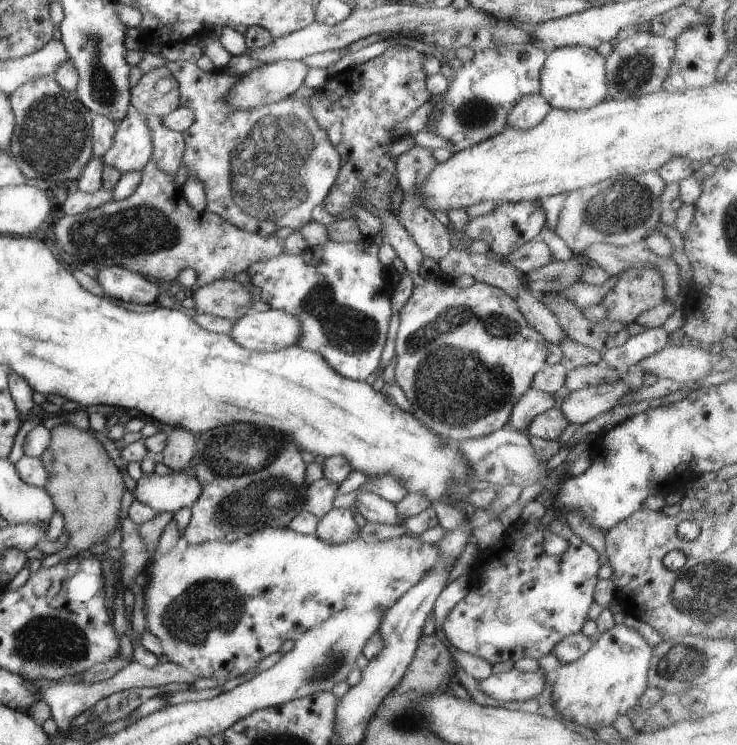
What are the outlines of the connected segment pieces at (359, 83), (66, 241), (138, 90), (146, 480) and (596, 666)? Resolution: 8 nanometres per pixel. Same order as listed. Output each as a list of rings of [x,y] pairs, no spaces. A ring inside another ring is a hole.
[[[395,46],[384,53],[355,67],[341,71],[335,75],[328,75],[322,86],[314,87],[314,92],[302,100],[309,103],[311,113],[318,124],[328,133],[330,142],[338,151],[341,158],[341,169],[334,184],[330,187],[321,207],[332,216],[340,216],[342,212],[352,206],[370,205],[381,211],[391,211],[392,200],[390,194],[398,184],[396,157],[390,156],[394,144],[403,137],[394,132],[397,122],[408,118],[422,104],[429,102],[433,96],[427,89],[425,80],[427,74],[423,69],[423,54],[414,48],[399,50]]]
[[[152,159],[145,164],[141,175],[138,188],[128,198],[121,201],[112,199],[85,213],[65,216],[54,224],[55,244],[61,253],[75,263],[94,262],[98,267],[122,267],[160,282],[176,282],[178,273],[190,267],[197,272],[196,286],[201,287],[217,280],[233,279],[237,272],[246,270],[253,262],[274,258],[285,251],[285,240],[278,239],[275,234],[262,237],[230,224],[217,214],[206,210],[197,212],[191,208],[182,188],[174,184],[174,175],[158,170]]]
[[[167,65],[144,73],[131,90],[131,104],[145,116],[166,116],[181,105],[179,88]]]
[[[160,468],[158,472],[154,472],[148,476],[143,475],[137,481],[135,498],[141,503],[155,508],[157,512],[170,511],[175,513],[181,508],[191,507],[198,500],[202,491],[203,486],[201,482],[191,471],[168,471]]]
[[[615,623],[610,630],[599,634],[581,657],[560,666],[553,673],[551,702],[557,716],[594,729],[609,727],[618,716],[628,715],[648,688],[652,651],[653,647],[646,643],[637,630],[624,623]]]

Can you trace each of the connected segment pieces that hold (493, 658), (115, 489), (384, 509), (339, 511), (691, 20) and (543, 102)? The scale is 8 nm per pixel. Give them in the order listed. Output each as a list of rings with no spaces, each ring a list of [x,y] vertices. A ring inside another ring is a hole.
[[[556,516],[551,521],[548,528],[544,528],[541,523],[530,524],[522,523],[520,520],[512,527],[508,528],[502,535],[497,546],[490,547],[482,550],[482,560],[480,557],[476,558],[475,563],[470,570],[469,576],[472,580],[467,596],[461,599],[454,607],[450,610],[450,613],[446,616],[443,624],[443,630],[440,631],[440,636],[448,643],[461,650],[462,652],[473,654],[474,656],[487,660],[492,666],[498,664],[498,662],[506,662],[506,660],[512,660],[516,662],[518,659],[524,657],[530,657],[538,660],[542,656],[547,655],[551,652],[552,648],[556,646],[564,637],[571,634],[580,632],[584,623],[587,621],[588,611],[590,610],[590,604],[594,602],[594,587],[598,584],[598,570],[600,570],[600,555],[598,552],[590,546],[590,544],[584,542],[579,535],[576,535],[570,525],[568,525],[565,517]],[[548,529],[552,534],[562,536],[569,542],[568,549],[562,555],[548,555],[544,551],[544,536],[548,532]]]
[[[62,423],[51,430],[49,447],[41,454],[47,472],[44,486],[56,511],[65,518],[64,530],[69,537],[65,546],[85,551],[100,543],[105,549],[106,536],[116,535],[121,524],[121,500],[125,493],[124,478],[92,430],[83,431]]]
[[[362,491],[353,504],[358,508],[360,514],[370,522],[378,524],[400,524],[399,512],[394,503],[375,492]]]
[[[333,508],[318,522],[316,536],[329,543],[345,543],[359,537],[360,528],[349,508]]]
[[[680,5],[667,10],[651,20],[650,31],[654,34],[675,40],[691,26],[704,23],[704,18],[697,10]]]
[[[540,94],[523,96],[507,116],[507,124],[520,130],[536,126],[553,106]]]

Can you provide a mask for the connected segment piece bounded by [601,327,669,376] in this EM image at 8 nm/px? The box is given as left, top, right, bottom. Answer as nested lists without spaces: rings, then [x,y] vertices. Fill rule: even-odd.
[[[663,327],[645,329],[638,335],[629,336],[624,344],[612,347],[603,353],[601,364],[612,367],[624,376],[632,364],[666,347],[668,340],[669,334]]]

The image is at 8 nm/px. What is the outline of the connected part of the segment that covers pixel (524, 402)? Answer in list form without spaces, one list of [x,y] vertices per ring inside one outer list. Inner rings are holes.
[[[530,387],[518,399],[518,402],[515,402],[507,427],[526,432],[528,423],[536,415],[550,410],[557,404],[558,402],[553,393]]]

